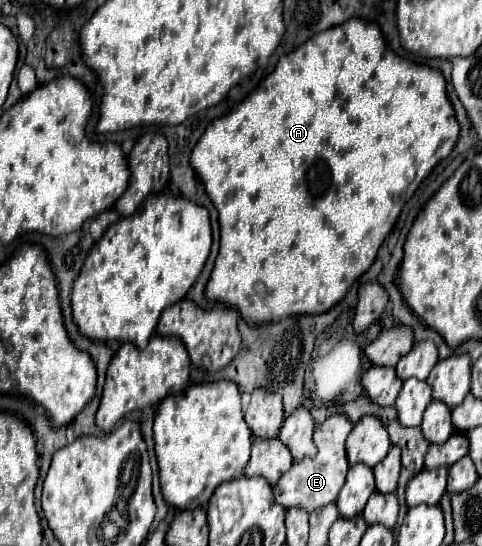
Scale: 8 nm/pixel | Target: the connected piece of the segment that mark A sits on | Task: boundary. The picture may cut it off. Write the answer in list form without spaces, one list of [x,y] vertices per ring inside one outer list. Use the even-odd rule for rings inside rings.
[[[350,18],[342,26],[334,26],[330,30],[314,34],[314,38],[304,42],[298,50],[282,56],[276,64],[276,70],[256,88],[254,94],[240,102],[236,110],[216,118],[192,150],[190,164],[198,172],[200,180],[204,182],[206,194],[220,214],[220,254],[206,284],[206,298],[234,306],[250,322],[270,322],[290,314],[328,312],[344,298],[348,288],[372,266],[372,262],[376,260],[376,252],[396,224],[404,202],[412,198],[414,190],[430,174],[430,170],[452,152],[458,136],[460,126],[454,116],[452,102],[448,100],[442,72],[398,58],[386,46],[384,36],[374,22]]]

